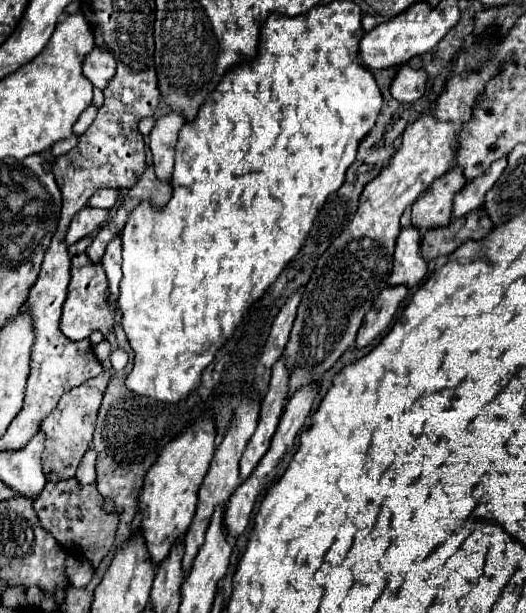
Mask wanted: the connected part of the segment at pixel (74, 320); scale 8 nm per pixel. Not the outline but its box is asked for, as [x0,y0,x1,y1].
[61,237,117,341]

